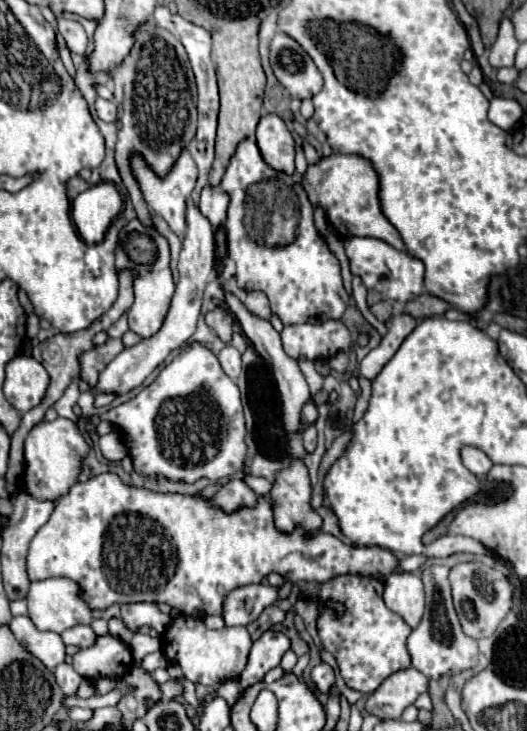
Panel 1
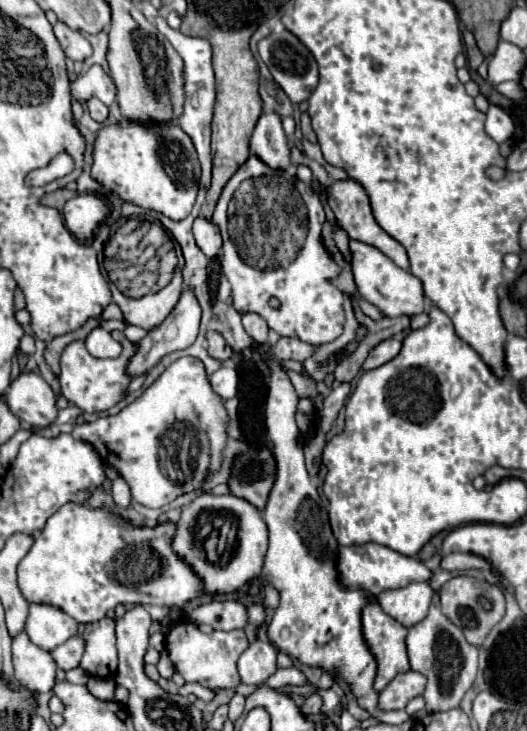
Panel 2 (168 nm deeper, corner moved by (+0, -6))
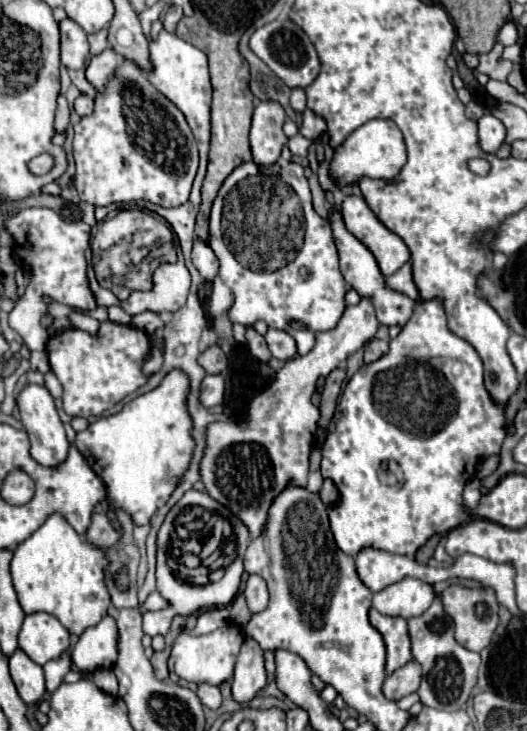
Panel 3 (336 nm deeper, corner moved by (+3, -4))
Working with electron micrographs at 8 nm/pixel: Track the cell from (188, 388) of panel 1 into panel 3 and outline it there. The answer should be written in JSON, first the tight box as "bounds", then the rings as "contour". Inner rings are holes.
{"bounds":[74,370,194,526],"contour":[[[172,370],[158,388],[134,398],[118,414],[102,416],[84,432],[78,432],[74,444],[90,468],[104,480],[106,496],[130,514],[134,526],[144,526],[168,502],[188,468],[194,450],[190,426],[190,414],[186,414],[186,374]]]}

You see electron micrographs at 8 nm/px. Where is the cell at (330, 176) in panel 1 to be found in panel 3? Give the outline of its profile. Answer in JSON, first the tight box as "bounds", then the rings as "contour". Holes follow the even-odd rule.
{"bounds":[340,196,410,276],"contour":[[[348,196],[340,204],[340,212],[346,228],[374,254],[382,276],[392,276],[410,260],[410,250],[404,240],[376,218],[364,198]]]}

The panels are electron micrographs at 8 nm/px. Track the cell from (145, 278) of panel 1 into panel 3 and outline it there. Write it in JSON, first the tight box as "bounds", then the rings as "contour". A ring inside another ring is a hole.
{"bounds":[86,245,190,316],"contour":[[[177,245],[177,257],[178,262],[176,264],[162,264],[154,270],[154,288],[150,292],[132,292],[128,300],[118,300],[110,290],[102,288],[102,286],[96,286],[96,278],[94,278],[94,271],[91,264],[88,264],[86,268],[86,276],[88,276],[88,286],[94,294],[94,300],[98,306],[120,306],[124,308],[130,316],[136,316],[140,312],[146,312],[146,310],[154,310],[158,314],[172,314],[174,310],[182,308],[186,304],[186,296],[188,296],[188,290],[190,290],[190,272],[188,268],[184,266],[184,257],[179,245]]]}

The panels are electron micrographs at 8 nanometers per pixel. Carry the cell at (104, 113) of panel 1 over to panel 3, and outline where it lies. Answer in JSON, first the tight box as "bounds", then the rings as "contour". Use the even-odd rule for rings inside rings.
{"bounds":[74,94,94,116],"contour":[[[80,94],[74,100],[74,110],[76,110],[78,116],[86,116],[86,114],[90,114],[94,110],[94,100],[90,96],[86,96],[86,94]]]}

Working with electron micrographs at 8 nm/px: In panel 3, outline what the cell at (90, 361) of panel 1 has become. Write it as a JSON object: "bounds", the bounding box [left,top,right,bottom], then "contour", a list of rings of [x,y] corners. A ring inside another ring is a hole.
{"bounds":[46,320,150,416],"contour":[[[104,320],[96,334],[76,328],[58,330],[48,338],[46,352],[50,368],[64,388],[62,406],[68,416],[100,416],[148,380],[142,374],[142,366],[150,354],[150,336],[130,324]]]}

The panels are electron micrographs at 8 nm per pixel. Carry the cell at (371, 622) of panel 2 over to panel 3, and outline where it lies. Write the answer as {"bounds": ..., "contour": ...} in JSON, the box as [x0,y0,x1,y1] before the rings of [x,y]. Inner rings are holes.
{"bounds":[370,608,412,674],"contour":[[[372,608],[370,610],[370,622],[382,634],[382,638],[386,642],[386,652],[388,652],[386,672],[388,674],[392,674],[396,668],[400,668],[412,660],[410,636],[408,636],[408,628],[406,628],[404,618],[384,616]]]}

